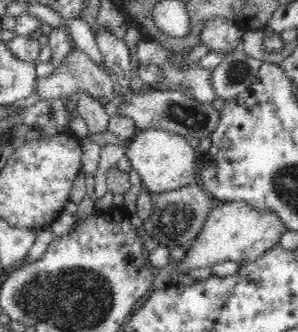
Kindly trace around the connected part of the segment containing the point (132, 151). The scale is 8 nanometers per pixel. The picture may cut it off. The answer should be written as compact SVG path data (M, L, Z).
M167 130L137 131L128 144L127 158L131 168L140 174L143 188L147 191L163 193L179 189L194 180L194 163L200 158L197 150L192 149L186 137Z

